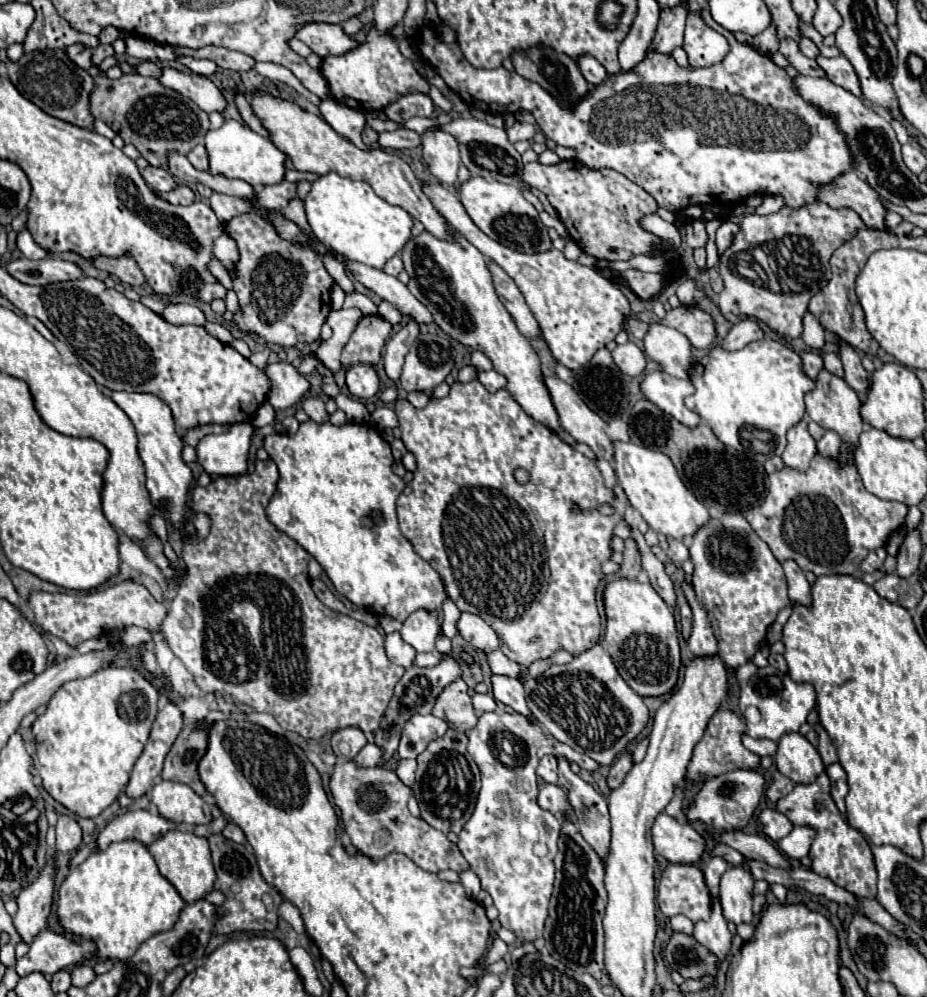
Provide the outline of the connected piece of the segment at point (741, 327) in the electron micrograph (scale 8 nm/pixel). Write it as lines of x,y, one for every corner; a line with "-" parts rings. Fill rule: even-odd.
743,318
741,322
737,322
729,334
723,338
721,346
725,350
741,350
745,348
749,342
753,340
761,340
763,338
763,330
759,328
759,324
751,318

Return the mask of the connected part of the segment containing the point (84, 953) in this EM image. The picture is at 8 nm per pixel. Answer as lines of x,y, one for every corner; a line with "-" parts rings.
43,930
31,942
31,950
17,960
17,974
24,977
37,970
41,974
55,974
83,960
91,960
95,956
95,950
97,948
89,940
75,942
59,932

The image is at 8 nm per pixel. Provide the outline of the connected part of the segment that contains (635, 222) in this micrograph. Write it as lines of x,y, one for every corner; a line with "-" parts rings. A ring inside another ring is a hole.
561,160
555,166
543,166
539,162
525,164
521,180
547,196
569,236
585,254
599,260
629,260
637,254
661,254
661,238
639,226
643,214
655,214
657,202
623,174
607,168
591,170
577,160

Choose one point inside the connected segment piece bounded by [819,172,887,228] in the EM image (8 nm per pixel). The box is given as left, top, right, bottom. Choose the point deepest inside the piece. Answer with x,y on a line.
849,191

